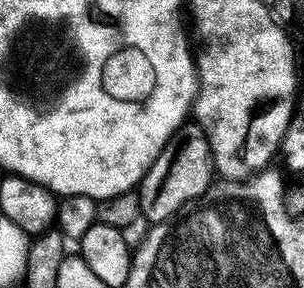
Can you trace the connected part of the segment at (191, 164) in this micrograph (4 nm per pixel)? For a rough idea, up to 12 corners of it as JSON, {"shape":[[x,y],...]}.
{"shape":[[184,125],[137,187],[151,224],[210,191],[205,132]]}

